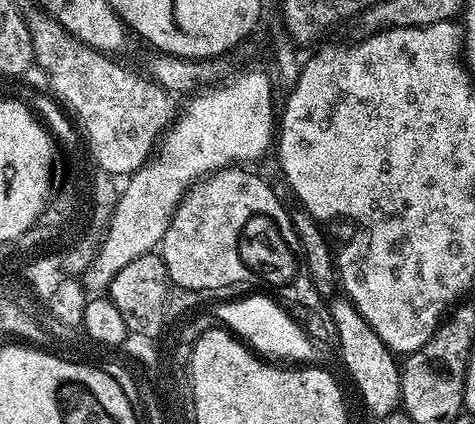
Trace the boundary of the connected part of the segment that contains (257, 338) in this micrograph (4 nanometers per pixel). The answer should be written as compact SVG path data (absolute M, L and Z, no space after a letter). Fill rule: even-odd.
M268 295L252 296L256 297L244 297L241 301L228 301L225 305L215 306L214 312L219 318L219 324L247 342L257 354L267 355L272 359L285 357L288 360L285 362L288 363L315 362L312 361L316 357L315 343L304 334L303 327L283 309L285 306Z

